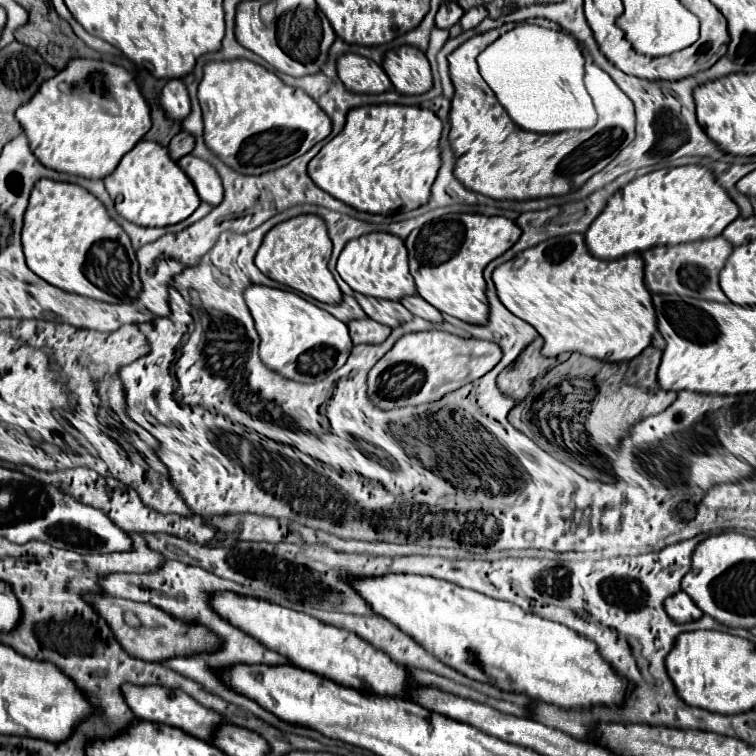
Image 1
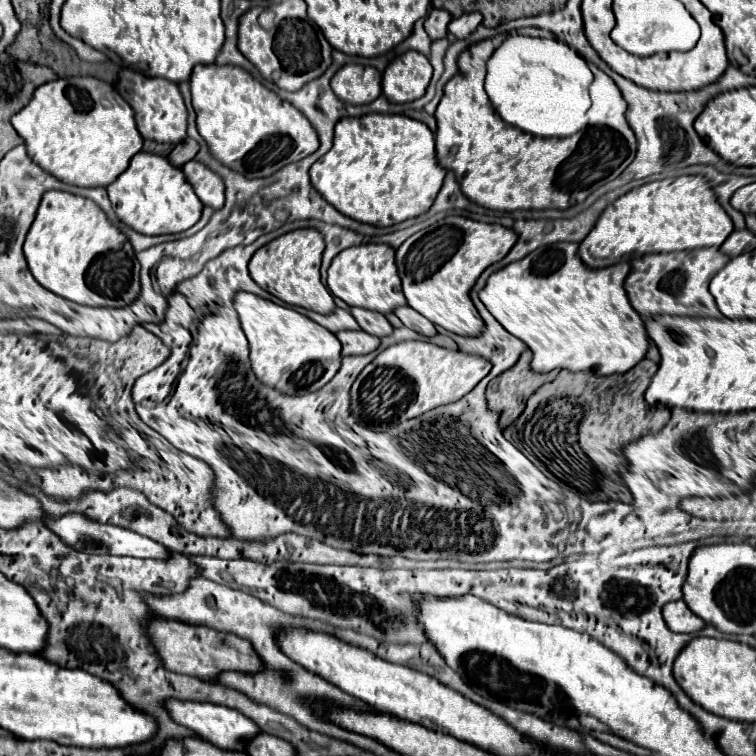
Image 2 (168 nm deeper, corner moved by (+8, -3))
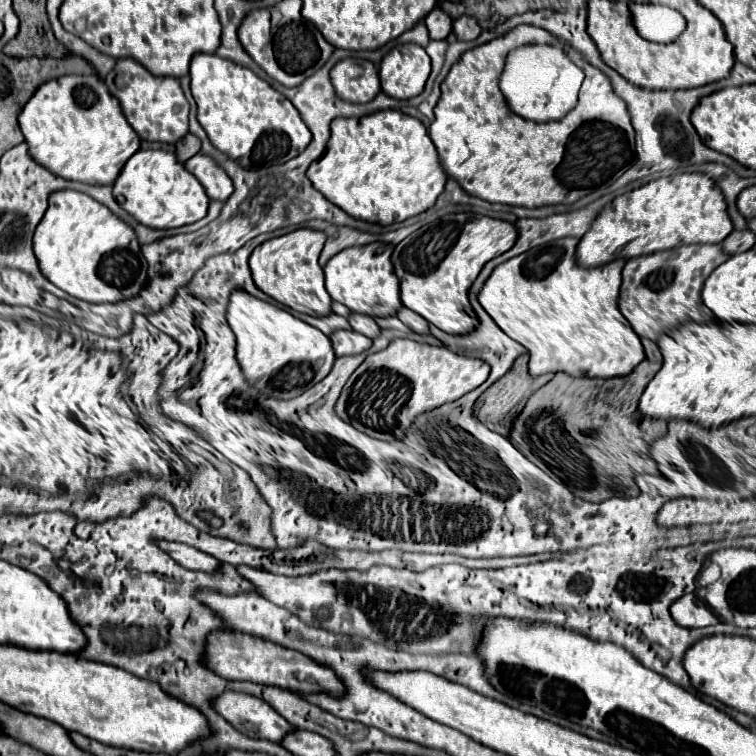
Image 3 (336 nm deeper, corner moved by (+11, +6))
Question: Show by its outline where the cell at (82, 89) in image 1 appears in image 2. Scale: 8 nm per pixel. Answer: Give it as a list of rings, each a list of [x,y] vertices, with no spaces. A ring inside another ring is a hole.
[[[90,76],[60,78],[42,84],[34,92],[30,104],[12,118],[12,126],[24,140],[28,156],[40,168],[44,168],[48,174],[56,176],[58,180],[64,180],[66,184],[74,184],[74,186],[106,188],[128,168],[132,156],[142,150],[142,136],[136,128],[134,112],[128,106],[128,102],[124,102],[124,98],[108,82]]]

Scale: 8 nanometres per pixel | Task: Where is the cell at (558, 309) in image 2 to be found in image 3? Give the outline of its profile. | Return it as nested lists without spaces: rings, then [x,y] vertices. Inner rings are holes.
[[[565,237],[551,241],[547,245],[535,247],[527,253],[521,253],[493,269],[483,289],[479,291],[479,303],[493,317],[493,321],[517,343],[521,343],[529,355],[529,373],[557,373],[565,371],[573,377],[589,375],[589,377],[615,377],[627,375],[637,363],[645,359],[645,351],[639,335],[621,315],[617,299],[621,285],[621,269],[625,265],[623,259],[615,259],[613,263],[585,269],[575,261],[575,245],[579,239]]]

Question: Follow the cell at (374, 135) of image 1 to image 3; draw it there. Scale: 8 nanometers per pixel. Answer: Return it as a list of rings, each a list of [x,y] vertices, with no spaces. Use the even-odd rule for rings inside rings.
[[[393,109],[377,111],[365,117],[333,119],[327,151],[323,153],[321,159],[309,165],[307,177],[317,191],[321,191],[331,203],[347,211],[351,217],[379,225],[399,223],[405,221],[407,217],[427,211],[435,203],[437,195],[443,191],[447,181],[447,175],[437,157],[437,149],[429,139],[425,125],[415,117],[409,117]]]

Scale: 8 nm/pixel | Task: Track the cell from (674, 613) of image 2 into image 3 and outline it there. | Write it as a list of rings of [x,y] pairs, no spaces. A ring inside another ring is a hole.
[[[687,593],[687,595],[679,597],[677,601],[673,601],[671,617],[673,617],[673,621],[677,625],[689,627],[689,629],[693,629],[693,627],[707,627],[707,625],[719,623],[719,619],[705,605],[705,601],[701,601],[693,593]]]

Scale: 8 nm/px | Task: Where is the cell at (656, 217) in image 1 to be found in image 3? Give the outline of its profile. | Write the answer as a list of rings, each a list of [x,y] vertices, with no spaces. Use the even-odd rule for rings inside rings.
[[[679,173],[669,181],[661,177],[633,189],[603,207],[577,245],[577,263],[581,267],[599,267],[615,259],[631,259],[681,243],[721,243],[731,231],[733,221],[717,183],[705,173]]]

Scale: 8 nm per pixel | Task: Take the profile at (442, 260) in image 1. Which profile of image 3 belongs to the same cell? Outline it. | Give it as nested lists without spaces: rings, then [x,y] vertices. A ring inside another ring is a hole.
[[[449,213],[435,223],[423,225],[395,245],[391,255],[395,273],[401,281],[403,305],[447,333],[463,335],[473,331],[479,321],[469,303],[467,291],[483,265],[509,251],[515,239],[515,225],[471,213]]]

